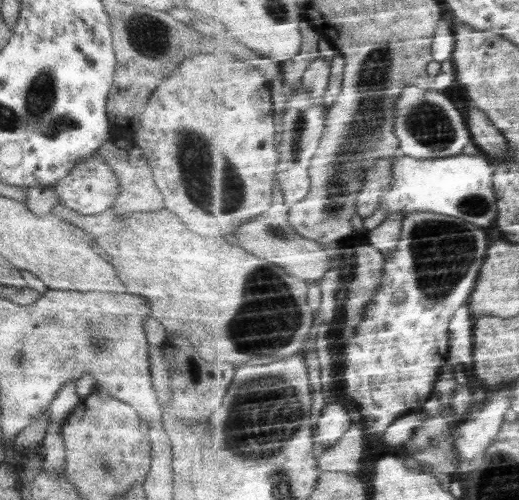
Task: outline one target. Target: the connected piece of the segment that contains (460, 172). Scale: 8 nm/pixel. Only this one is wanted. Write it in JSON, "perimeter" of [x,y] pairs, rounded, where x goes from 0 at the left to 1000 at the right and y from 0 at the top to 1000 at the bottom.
{"perimeter":[[[773,302],[757,314],[757,346],[763,362],[734,398],[730,416],[750,426],[780,424],[780,434],[796,424],[838,422],[877,434],[890,434],[931,458],[956,454],[961,438],[961,392],[954,378],[958,350],[956,322],[938,310],[900,310],[896,306],[846,318],[803,318],[778,310]]]}

